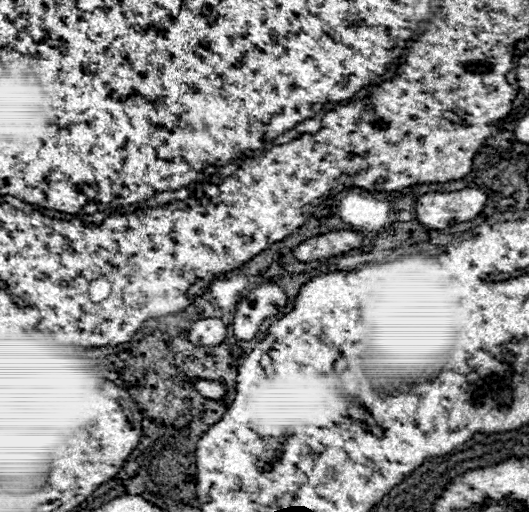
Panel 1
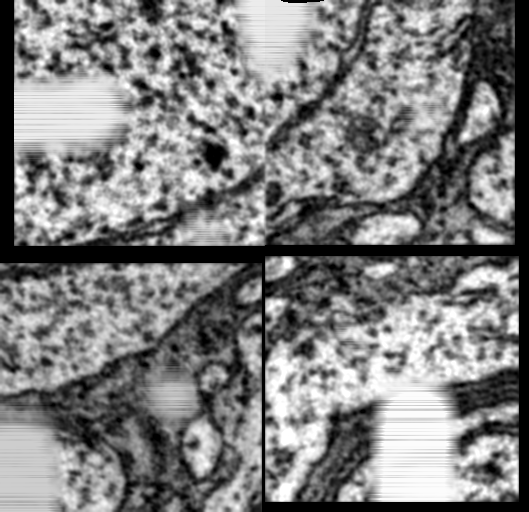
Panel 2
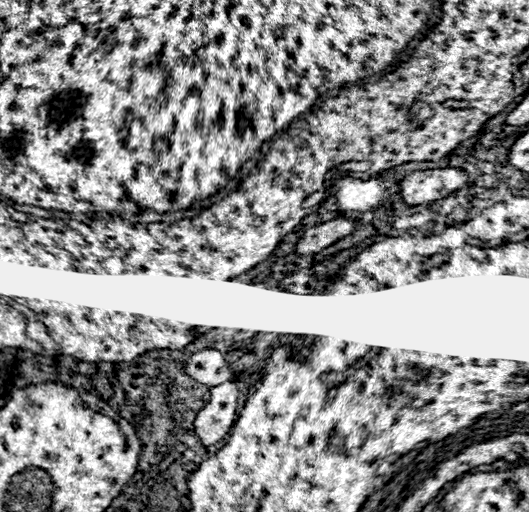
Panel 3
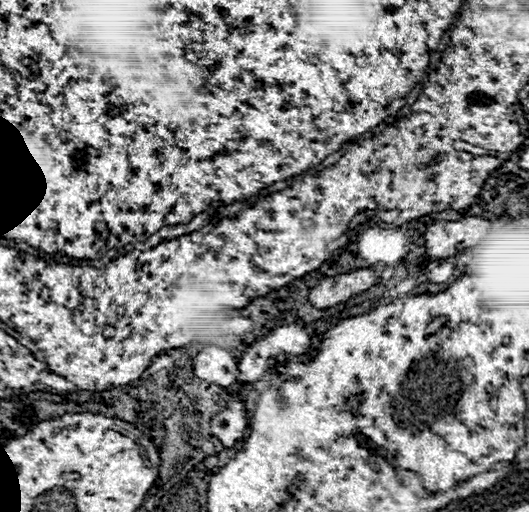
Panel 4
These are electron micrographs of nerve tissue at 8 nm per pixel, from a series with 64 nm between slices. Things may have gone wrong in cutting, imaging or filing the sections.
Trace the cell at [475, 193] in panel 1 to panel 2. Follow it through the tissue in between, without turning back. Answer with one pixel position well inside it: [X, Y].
[385, 234]

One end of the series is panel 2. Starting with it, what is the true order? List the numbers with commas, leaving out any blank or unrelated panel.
2, 3, 4, 1

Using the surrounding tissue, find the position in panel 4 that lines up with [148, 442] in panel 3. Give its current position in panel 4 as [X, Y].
[166, 456]

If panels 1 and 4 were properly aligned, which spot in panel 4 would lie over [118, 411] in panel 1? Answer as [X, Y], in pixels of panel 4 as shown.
[135, 448]

